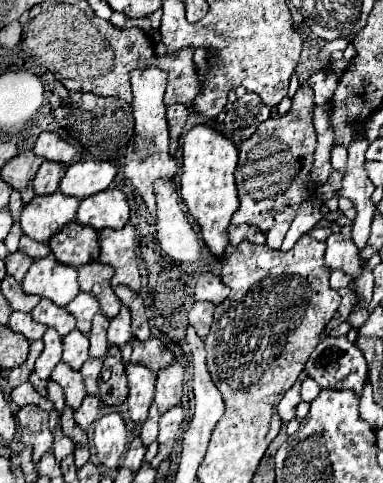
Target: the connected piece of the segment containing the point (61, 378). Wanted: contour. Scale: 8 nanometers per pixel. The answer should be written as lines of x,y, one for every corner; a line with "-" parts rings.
59,362
59,364
55,366
55,370
51,372
51,380
59,382
59,384
63,386
67,406
79,408
79,402
81,402
83,396
87,394
87,392
85,392
85,384
83,384
81,372
73,370
73,368
67,366
65,362

